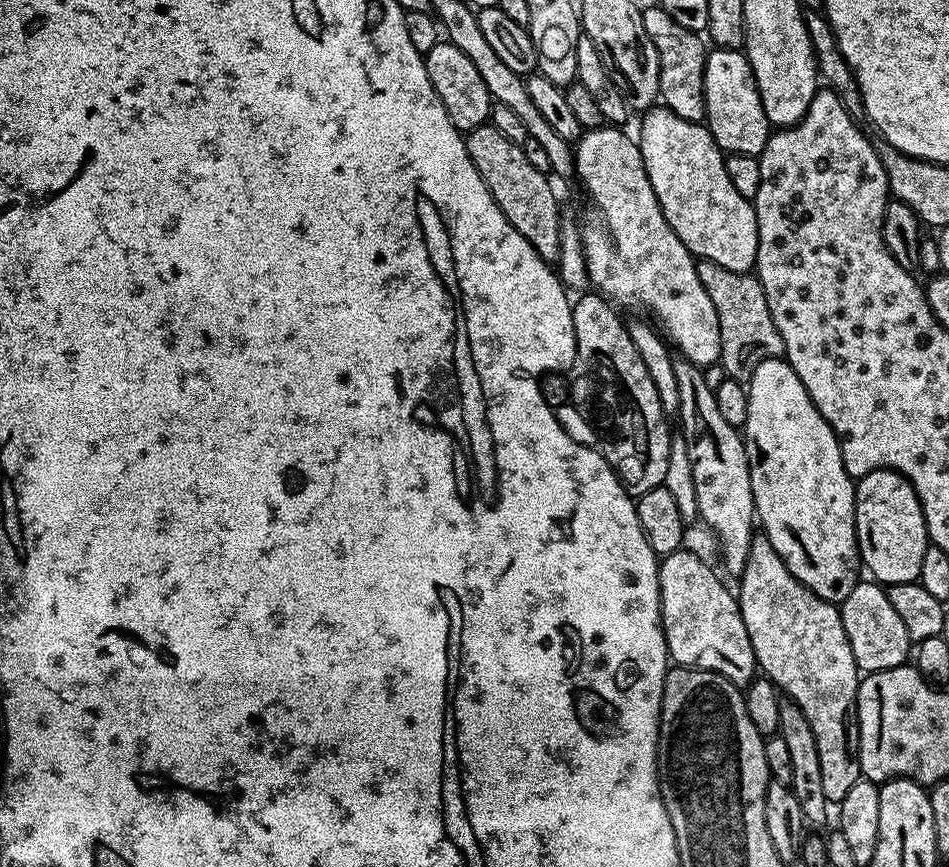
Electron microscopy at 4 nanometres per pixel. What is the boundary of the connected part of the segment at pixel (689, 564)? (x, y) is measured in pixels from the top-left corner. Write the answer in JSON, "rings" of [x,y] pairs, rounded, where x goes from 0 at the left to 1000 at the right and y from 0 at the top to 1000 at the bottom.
{"rings":[[[726,634],[708,637],[694,647],[695,652],[695,716],[700,723],[700,735],[704,755],[709,767],[718,770],[743,770],[764,780],[773,790],[787,791],[799,775],[795,745],[790,745],[790,731],[786,731],[786,717],[782,717],[780,693],[754,666],[756,656],[745,651],[738,641]]]}

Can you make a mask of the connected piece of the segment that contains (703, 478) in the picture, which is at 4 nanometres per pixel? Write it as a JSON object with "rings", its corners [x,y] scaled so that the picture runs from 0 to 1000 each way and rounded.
{"rings":[[[712,413],[710,436],[714,436],[715,497],[726,517],[737,599],[754,617],[754,627],[759,631],[758,654],[763,654],[771,667],[778,667],[786,653],[786,639],[790,639],[792,604],[795,609],[798,603],[784,504],[781,495],[769,491],[769,487],[761,482],[751,444],[739,421]]]}

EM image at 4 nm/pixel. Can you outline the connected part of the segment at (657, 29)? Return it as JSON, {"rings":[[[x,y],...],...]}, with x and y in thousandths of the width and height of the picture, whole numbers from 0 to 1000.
{"rings":[[[693,7],[678,10],[679,29],[685,48],[689,48],[689,58],[693,58],[695,73],[695,110],[699,123],[705,125],[714,136],[723,136],[734,141],[743,137],[742,133],[742,67],[743,47],[723,30],[714,30],[702,12]]]}

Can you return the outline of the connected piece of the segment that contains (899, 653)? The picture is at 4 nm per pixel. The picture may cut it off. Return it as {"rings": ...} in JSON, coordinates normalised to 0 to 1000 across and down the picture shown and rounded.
{"rings":[[[907,668],[896,681],[896,685],[884,698],[887,722],[891,727],[891,736],[896,740],[896,750],[900,754],[900,764],[907,776],[928,775],[939,770],[949,769],[953,761],[959,757],[959,739],[955,731],[955,721],[950,719],[950,713],[946,713],[946,707],[942,705],[942,699],[938,699],[938,690],[935,682],[926,672],[918,668]]]}

